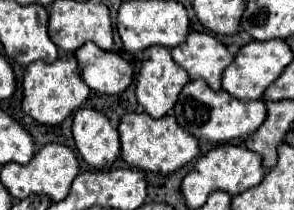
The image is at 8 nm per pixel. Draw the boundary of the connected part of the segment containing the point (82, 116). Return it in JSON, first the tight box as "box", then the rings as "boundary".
{"box":[73,108,121,168],"boundary":[[[81,108],[73,118],[73,138],[81,158],[97,168],[111,168],[121,154],[121,140],[111,120],[95,108]]]}

